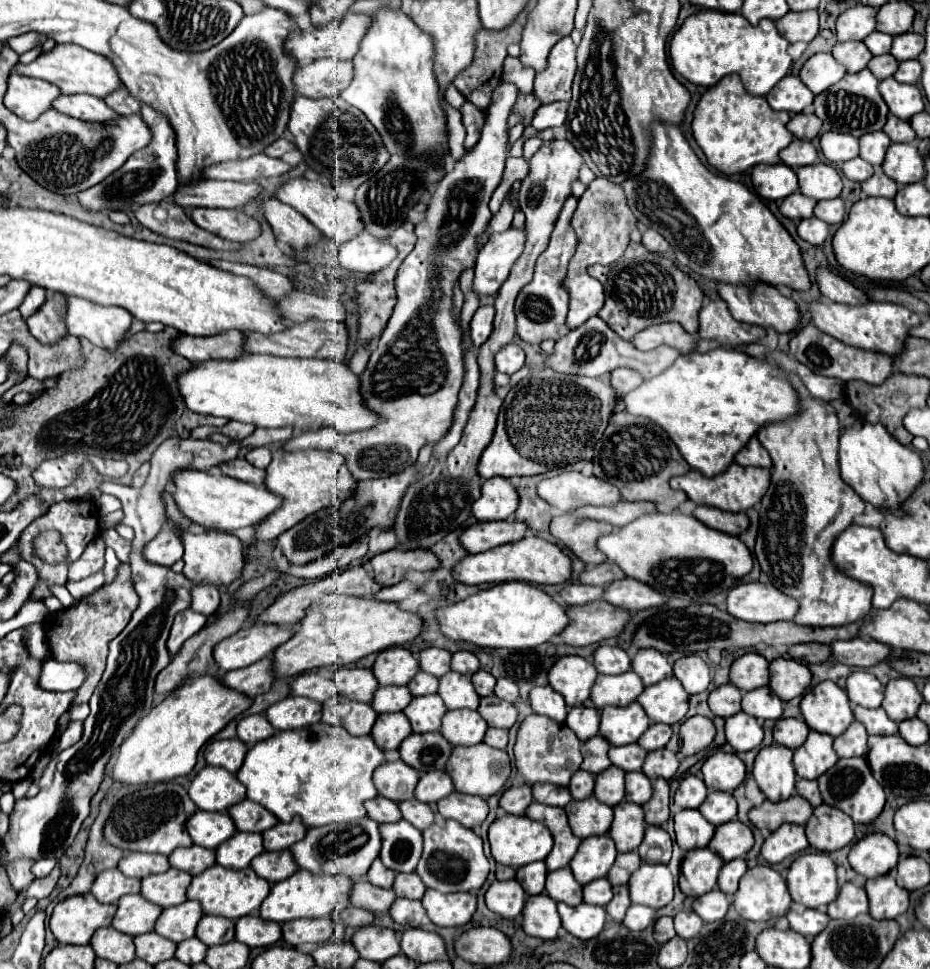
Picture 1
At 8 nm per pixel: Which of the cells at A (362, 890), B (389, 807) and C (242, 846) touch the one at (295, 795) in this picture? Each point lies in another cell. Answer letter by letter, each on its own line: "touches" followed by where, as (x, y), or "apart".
A: apart
B: touches (366, 801)
C: apart

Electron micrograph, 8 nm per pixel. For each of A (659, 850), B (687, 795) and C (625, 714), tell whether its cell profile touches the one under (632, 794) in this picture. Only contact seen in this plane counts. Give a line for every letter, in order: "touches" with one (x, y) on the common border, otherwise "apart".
A: apart
B: apart
C: apart

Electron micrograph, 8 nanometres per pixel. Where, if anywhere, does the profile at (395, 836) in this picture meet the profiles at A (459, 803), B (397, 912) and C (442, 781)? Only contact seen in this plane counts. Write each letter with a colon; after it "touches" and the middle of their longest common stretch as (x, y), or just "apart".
A: apart
B: apart
C: apart

